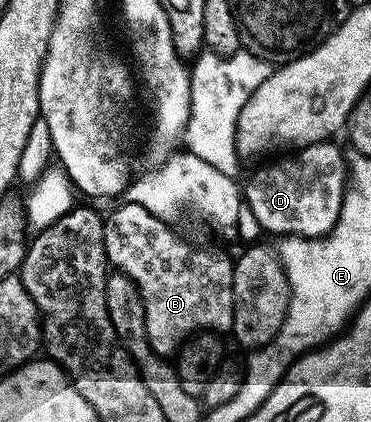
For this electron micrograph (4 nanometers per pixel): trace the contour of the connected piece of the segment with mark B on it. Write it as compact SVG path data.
M138 202L121 203L119 210L114 210L105 219L106 227L104 228L104 248L106 249L106 261L115 271L128 275L133 282L138 285L138 289L142 292L144 300L144 316L146 317L146 335L152 344L152 348L156 353L163 356L174 356L178 353L179 346L190 337L191 334L199 332L217 332L219 335L226 336L234 329L234 264L235 259L229 258L222 250L213 250L210 246L193 246L190 242L185 242L180 235L177 234L175 227L168 222L162 222L153 215L148 208L141 207Z

